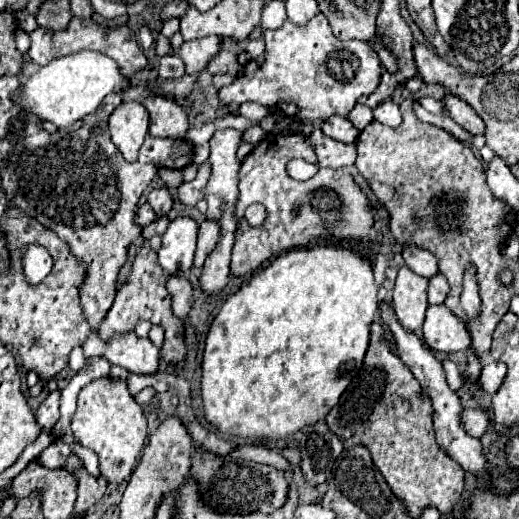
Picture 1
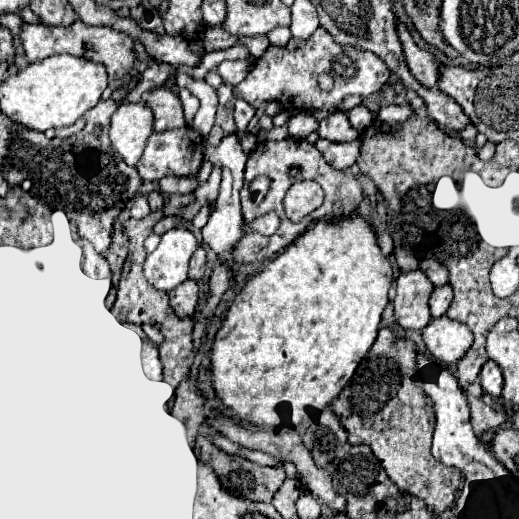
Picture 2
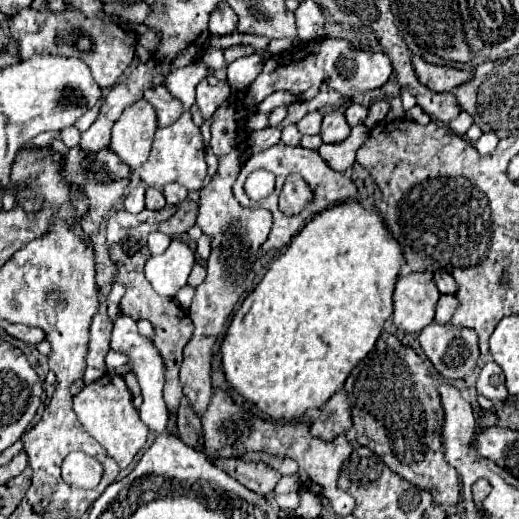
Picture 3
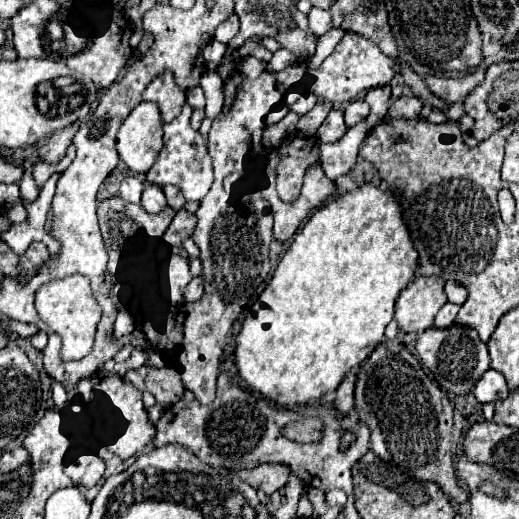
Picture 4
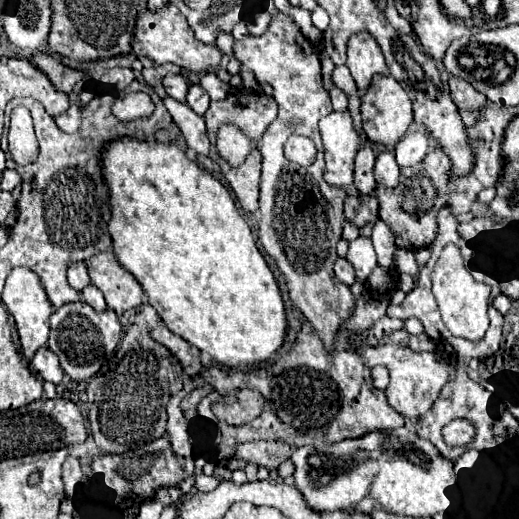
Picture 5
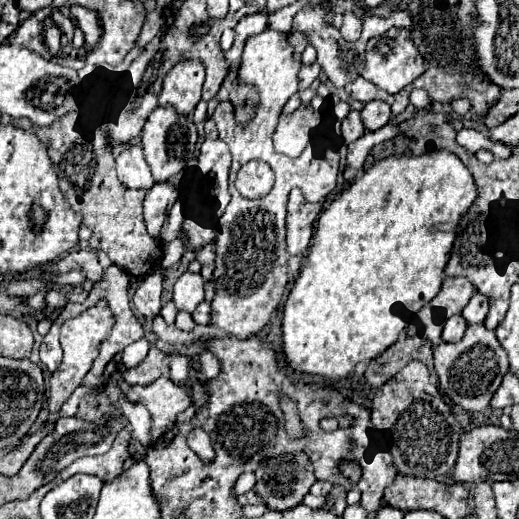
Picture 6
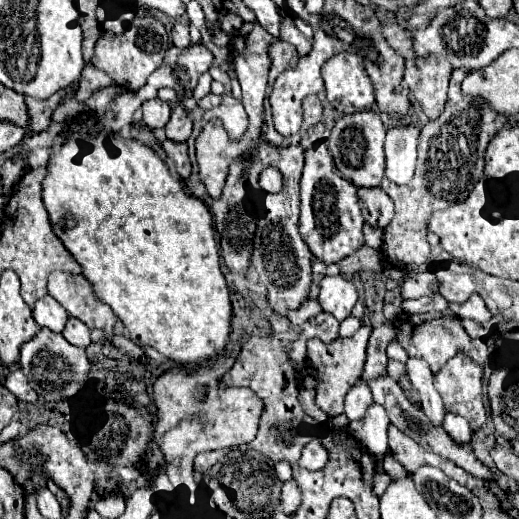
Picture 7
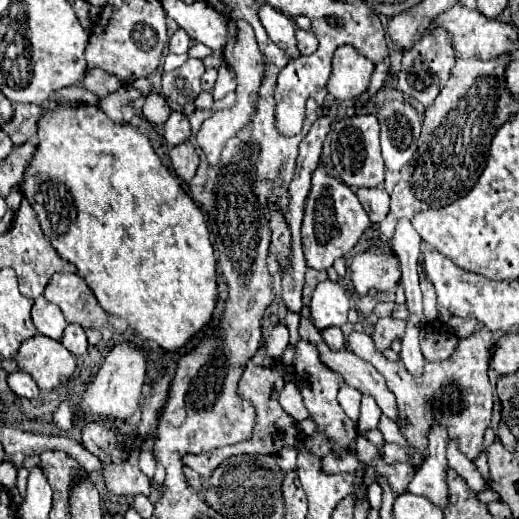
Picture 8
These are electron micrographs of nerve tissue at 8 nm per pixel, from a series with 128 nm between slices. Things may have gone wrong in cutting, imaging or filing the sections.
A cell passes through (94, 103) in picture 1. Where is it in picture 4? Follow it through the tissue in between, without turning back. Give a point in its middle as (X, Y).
(20, 100)

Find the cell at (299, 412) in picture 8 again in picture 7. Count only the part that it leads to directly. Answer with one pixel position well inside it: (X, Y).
(307, 397)

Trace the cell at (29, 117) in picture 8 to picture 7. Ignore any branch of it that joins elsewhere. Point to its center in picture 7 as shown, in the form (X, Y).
(40, 111)

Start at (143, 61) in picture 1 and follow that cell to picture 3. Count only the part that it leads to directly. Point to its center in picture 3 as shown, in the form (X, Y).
(108, 49)

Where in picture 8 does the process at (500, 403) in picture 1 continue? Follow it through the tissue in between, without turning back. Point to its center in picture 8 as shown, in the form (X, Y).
(4, 317)

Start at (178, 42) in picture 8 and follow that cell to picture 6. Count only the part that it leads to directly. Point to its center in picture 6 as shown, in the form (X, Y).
(351, 31)

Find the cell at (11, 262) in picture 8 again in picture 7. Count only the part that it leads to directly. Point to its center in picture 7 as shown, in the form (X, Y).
(26, 244)

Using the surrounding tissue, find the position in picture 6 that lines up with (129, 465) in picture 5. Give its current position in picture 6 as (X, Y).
(422, 492)

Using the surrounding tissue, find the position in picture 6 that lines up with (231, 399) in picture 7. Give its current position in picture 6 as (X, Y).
(296, 400)

